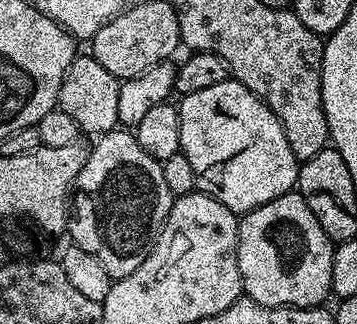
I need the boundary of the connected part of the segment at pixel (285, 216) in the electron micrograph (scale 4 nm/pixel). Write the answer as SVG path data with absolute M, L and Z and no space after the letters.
M292 190L281 194L281 198L273 198L273 202L265 202L265 206L257 206L253 211L246 213L239 221L239 269L243 279L243 291L246 299L256 300L259 304L264 304L270 308L317 308L324 303L323 299L331 296L331 283L333 282L333 254L335 244L321 230L321 222L313 218L313 210L305 202L305 198L297 190Z

